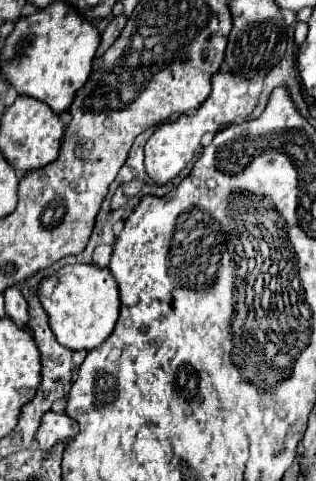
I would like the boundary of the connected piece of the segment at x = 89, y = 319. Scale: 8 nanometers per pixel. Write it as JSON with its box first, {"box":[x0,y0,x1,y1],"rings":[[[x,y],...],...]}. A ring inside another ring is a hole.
{"box":[39,263,119,351],"rings":[[[75,263],[61,267],[39,289],[39,299],[49,313],[49,325],[57,341],[73,351],[99,347],[113,331],[119,317],[119,285],[107,267]]]}

